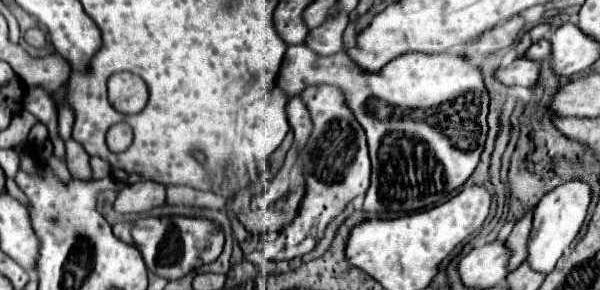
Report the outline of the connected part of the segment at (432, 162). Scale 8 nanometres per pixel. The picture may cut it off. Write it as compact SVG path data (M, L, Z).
M299 44L287 48L276 83L289 98L299 96L307 86L317 84L333 84L345 92L345 98L359 124L365 128L369 142L373 170L371 186L363 202L363 210L369 216L397 218L419 210L427 210L443 202L445 196L463 186L479 164L479 156L483 152L489 130L489 92L483 84L481 70L469 64L467 58L461 54L405 54L391 60L377 74L371 74L361 70L345 52L333 56L317 56L311 48Z

